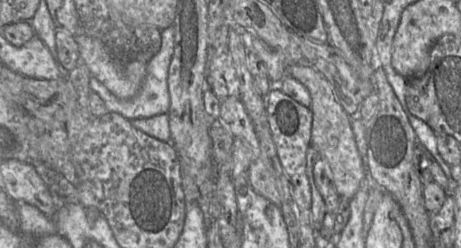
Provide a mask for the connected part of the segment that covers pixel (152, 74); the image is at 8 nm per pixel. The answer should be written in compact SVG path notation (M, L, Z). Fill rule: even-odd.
M174 26L161 30L161 48L159 52L147 63L147 75L139 92L131 99L123 100L113 95L96 78L91 78L91 91L96 93L105 103L109 112L118 113L128 120L150 118L160 114L168 114L170 96L168 92L168 71L174 52Z

